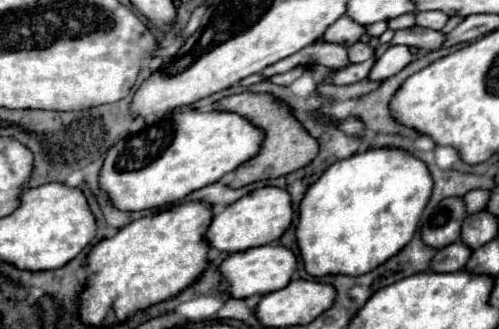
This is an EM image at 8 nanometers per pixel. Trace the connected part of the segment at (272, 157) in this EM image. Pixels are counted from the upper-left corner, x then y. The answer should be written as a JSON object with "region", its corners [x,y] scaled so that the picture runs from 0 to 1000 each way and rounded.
{"region":[[[509,283],[461,289],[461,295],[433,307],[433,331],[477,343],[489,362],[497,362],[509,386],[529,398],[529,429],[521,441],[521,459],[469,520],[469,544],[457,556],[457,568],[465,568],[465,574],[481,574],[509,550],[553,544],[553,538],[577,532],[593,514],[613,508],[613,495],[621,495],[621,483],[629,483],[629,471],[637,465],[637,429],[609,398],[609,386],[577,343],[577,331],[569,319],[549,313],[549,301],[541,289],[509,289]]]}

